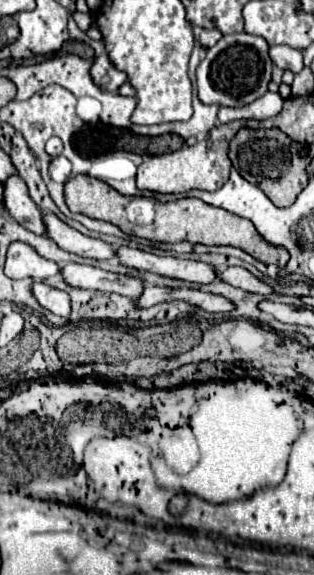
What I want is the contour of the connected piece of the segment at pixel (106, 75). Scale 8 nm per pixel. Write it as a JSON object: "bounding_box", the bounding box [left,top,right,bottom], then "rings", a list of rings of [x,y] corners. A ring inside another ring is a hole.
{"bounding_box":[90,53,126,93],"rings":[[[102,53],[100,57],[94,59],[94,65],[90,67],[90,75],[92,75],[92,81],[100,87],[100,89],[106,89],[108,93],[116,93],[118,87],[126,81],[126,73],[118,71],[110,61],[108,61],[108,55]]]}

